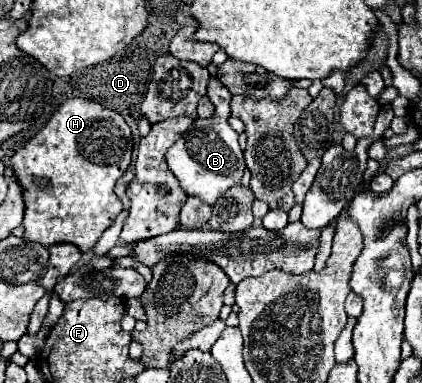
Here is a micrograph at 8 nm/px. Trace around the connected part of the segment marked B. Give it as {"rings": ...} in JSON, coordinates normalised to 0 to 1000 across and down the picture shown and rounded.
{"rings":[[[500,196],[500,206],[495,206],[491,253],[509,274],[514,300],[505,300],[491,316],[462,316],[448,342],[453,352],[434,352],[396,394],[396,426],[443,509],[472,514],[491,535],[509,535],[509,525],[528,504],[538,504],[557,478],[571,473],[571,462],[581,452],[581,415],[576,415],[576,389],[566,384],[566,368],[562,368],[562,347],[538,321],[538,305],[547,300],[547,290],[543,290],[547,243],[514,196]]]}

